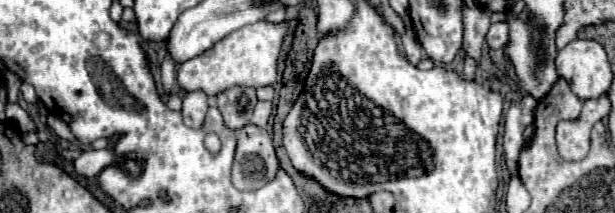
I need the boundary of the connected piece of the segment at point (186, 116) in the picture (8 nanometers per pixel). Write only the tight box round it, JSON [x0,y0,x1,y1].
[183,92,207,128]

